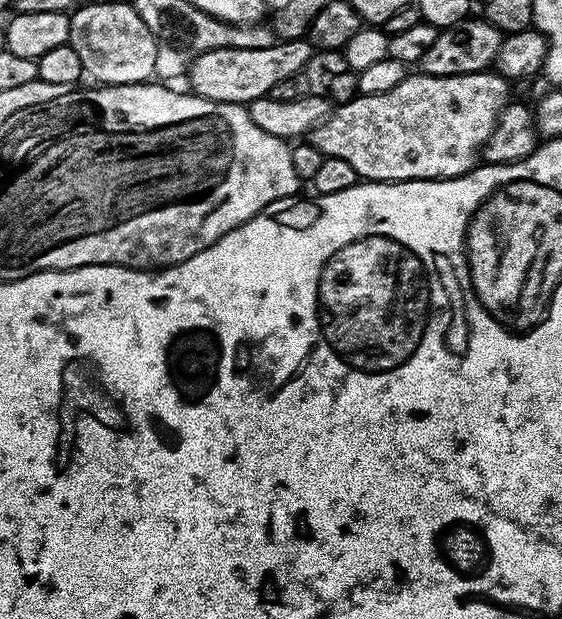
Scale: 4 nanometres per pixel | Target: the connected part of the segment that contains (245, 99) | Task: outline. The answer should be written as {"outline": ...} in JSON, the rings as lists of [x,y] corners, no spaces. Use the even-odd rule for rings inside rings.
{"outline":[[[307,39],[280,40],[265,49],[210,49],[192,61],[186,80],[192,83],[191,91],[197,96],[223,104],[246,106],[252,100],[269,95],[274,86],[278,86],[278,82],[302,70],[313,51]]]}

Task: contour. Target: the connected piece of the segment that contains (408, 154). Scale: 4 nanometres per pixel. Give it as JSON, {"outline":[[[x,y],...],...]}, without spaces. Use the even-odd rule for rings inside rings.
{"outline":[[[489,70],[461,76],[405,75],[394,90],[381,96],[357,94],[343,101],[310,133],[310,142],[324,155],[342,158],[354,166],[357,177],[368,182],[398,180],[449,180],[477,167],[484,143],[500,120],[500,112],[510,103],[510,84],[499,72]]]}

